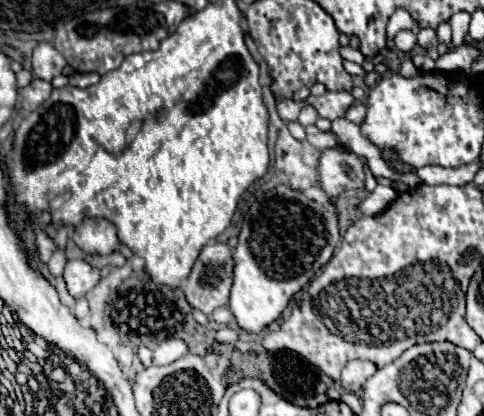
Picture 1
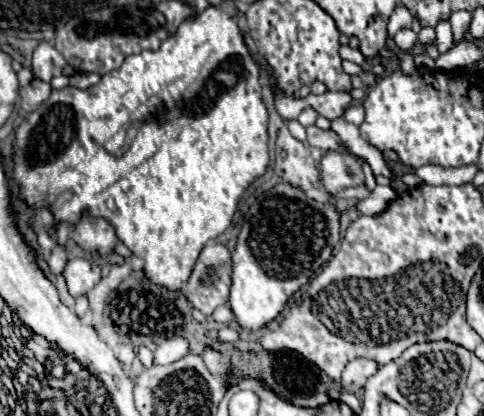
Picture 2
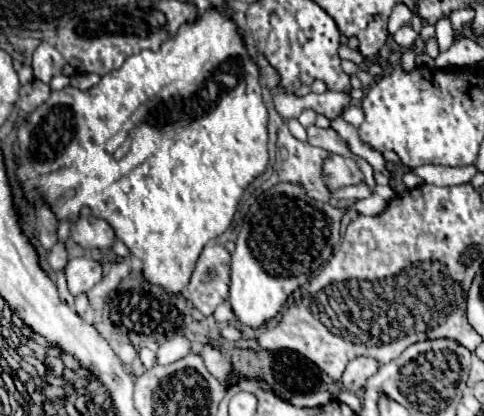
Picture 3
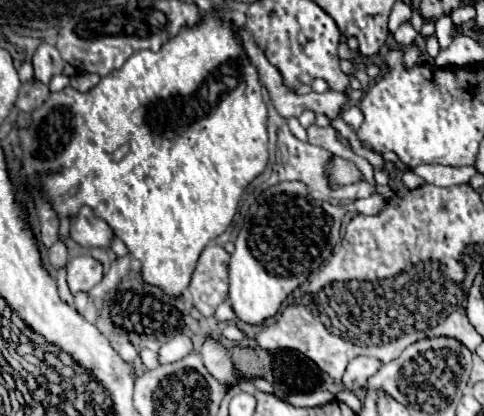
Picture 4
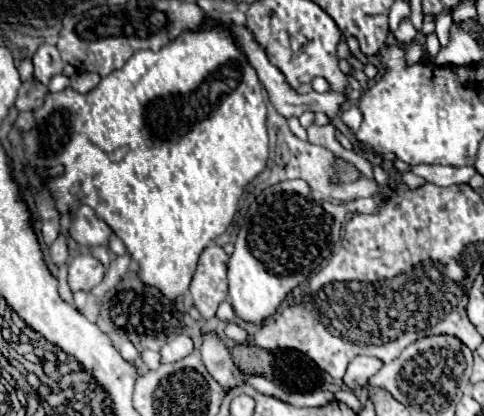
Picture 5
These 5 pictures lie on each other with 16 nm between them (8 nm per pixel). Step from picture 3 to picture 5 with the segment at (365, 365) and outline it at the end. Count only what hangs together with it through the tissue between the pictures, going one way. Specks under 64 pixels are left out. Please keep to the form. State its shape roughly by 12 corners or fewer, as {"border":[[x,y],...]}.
{"border":[[356,356],[348,364],[344,384],[358,390],[380,370],[372,356]]}

